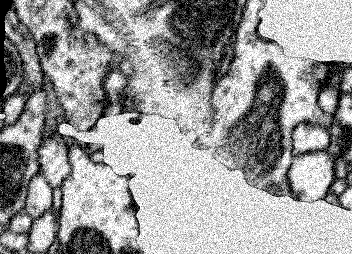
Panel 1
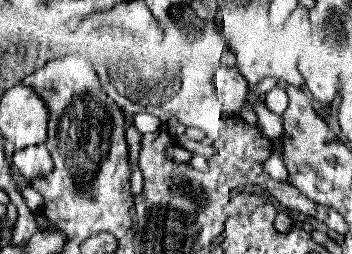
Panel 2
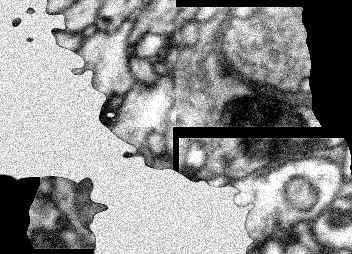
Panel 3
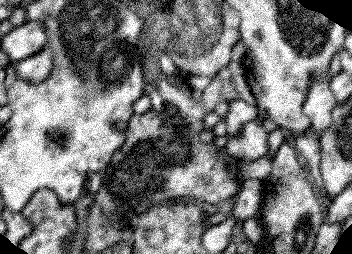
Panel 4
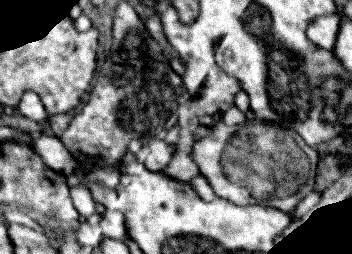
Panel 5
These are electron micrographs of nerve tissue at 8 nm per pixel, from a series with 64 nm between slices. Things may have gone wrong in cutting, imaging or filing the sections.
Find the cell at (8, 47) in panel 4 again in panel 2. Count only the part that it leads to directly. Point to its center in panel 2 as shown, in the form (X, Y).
(22, 119)

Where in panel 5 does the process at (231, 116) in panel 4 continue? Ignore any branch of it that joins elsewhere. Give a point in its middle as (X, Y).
(156, 154)

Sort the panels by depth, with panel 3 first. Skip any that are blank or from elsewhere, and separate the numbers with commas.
3, 2, 1, 5, 4

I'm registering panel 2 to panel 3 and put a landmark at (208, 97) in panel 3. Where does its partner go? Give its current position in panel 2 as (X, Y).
(208, 203)

